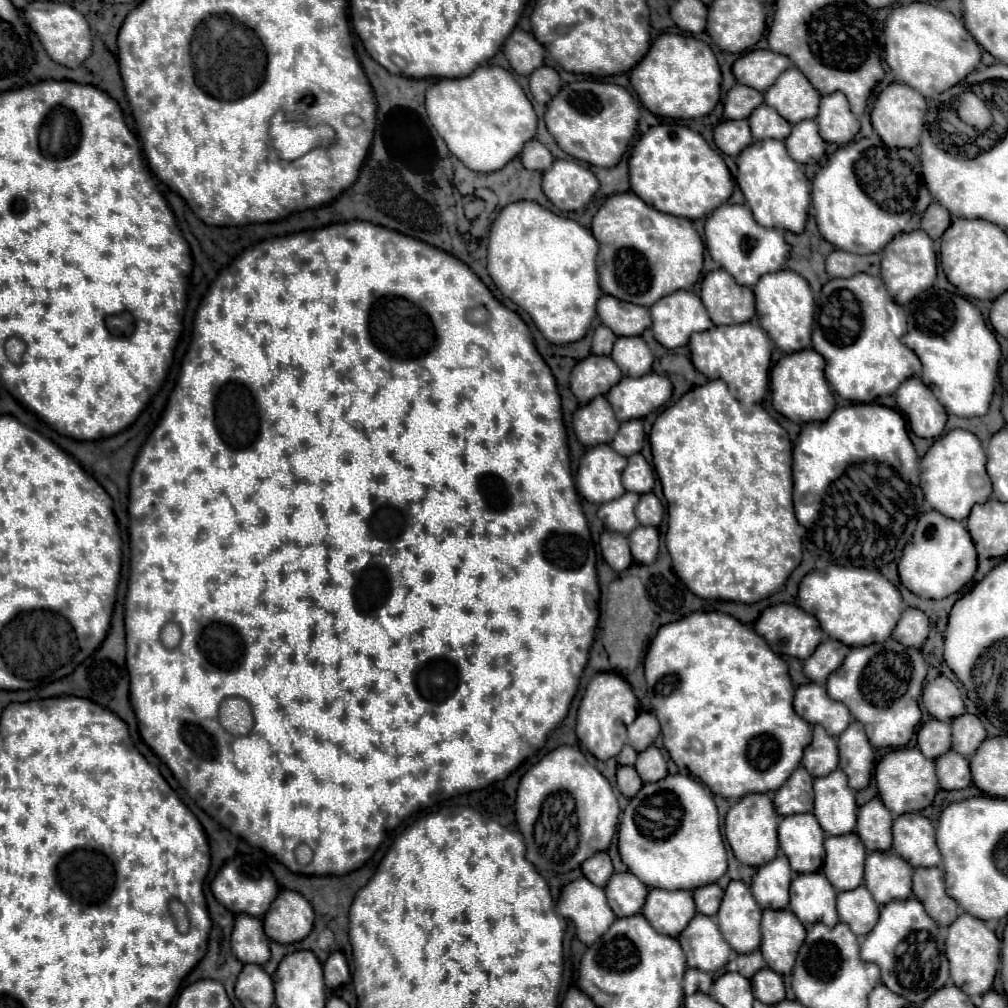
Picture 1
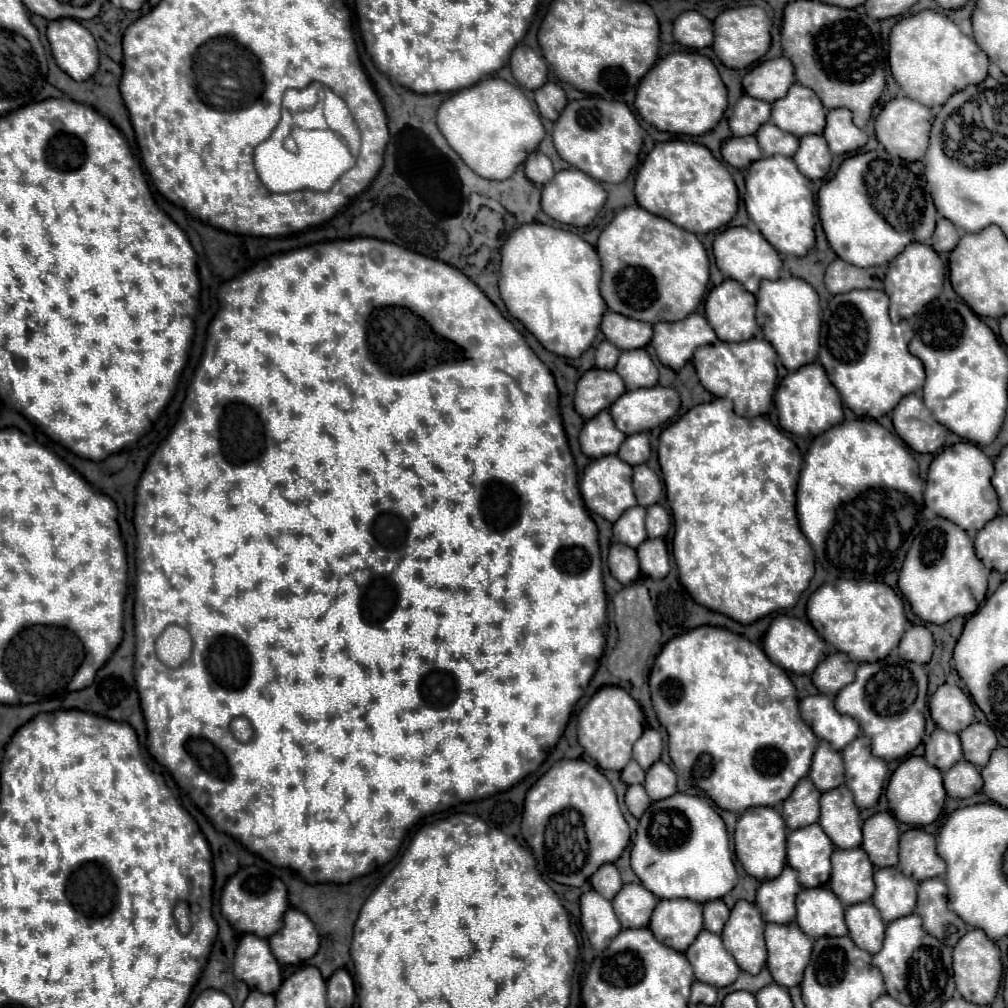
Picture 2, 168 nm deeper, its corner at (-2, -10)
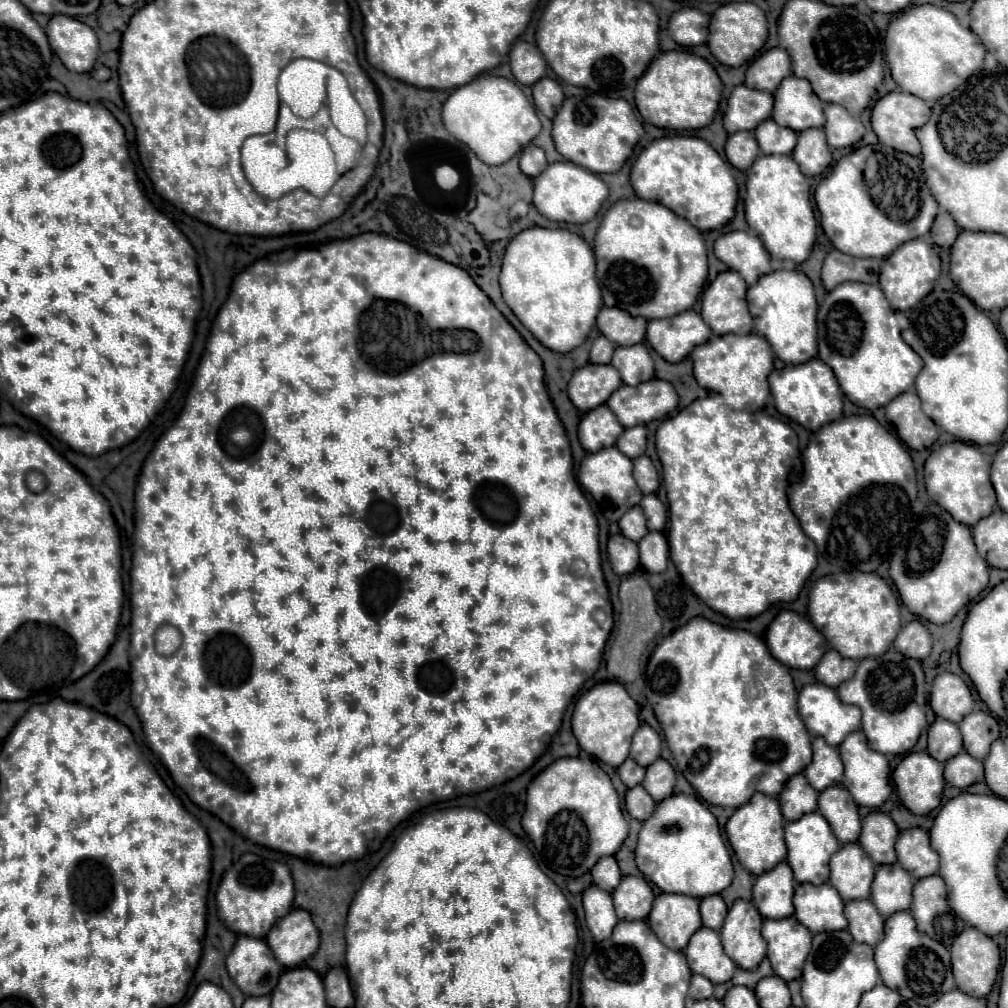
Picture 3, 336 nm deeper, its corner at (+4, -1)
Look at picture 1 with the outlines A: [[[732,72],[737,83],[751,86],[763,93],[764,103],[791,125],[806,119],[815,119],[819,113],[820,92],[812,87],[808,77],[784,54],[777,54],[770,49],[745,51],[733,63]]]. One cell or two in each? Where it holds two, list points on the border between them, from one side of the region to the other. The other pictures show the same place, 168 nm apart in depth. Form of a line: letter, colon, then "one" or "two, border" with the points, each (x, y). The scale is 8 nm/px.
A: two, border (792, 65), (777, 78), (764, 93)

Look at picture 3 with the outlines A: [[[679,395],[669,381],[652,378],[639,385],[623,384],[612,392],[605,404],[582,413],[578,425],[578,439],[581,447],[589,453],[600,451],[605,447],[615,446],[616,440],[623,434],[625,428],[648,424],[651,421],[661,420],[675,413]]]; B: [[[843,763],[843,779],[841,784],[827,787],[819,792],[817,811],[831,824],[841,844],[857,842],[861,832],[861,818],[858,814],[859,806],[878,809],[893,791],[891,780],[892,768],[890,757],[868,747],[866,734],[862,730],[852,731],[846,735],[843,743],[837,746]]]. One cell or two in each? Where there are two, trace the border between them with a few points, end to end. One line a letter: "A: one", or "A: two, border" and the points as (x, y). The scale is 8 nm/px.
A: two, border (604, 404), (610, 409), (619, 424), (625, 427)
B: two, border (840, 784), (847, 790), (858, 806)

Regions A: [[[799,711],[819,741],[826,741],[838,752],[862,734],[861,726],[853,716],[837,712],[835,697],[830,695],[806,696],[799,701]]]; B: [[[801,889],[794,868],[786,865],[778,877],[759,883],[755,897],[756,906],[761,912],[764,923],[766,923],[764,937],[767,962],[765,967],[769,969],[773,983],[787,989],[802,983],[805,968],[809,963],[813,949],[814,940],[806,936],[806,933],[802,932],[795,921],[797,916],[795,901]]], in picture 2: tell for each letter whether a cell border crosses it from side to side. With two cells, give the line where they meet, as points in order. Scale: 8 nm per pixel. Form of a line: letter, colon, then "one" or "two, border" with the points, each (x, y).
A: one
B: two, border (794, 921), (790, 923), (766, 923)

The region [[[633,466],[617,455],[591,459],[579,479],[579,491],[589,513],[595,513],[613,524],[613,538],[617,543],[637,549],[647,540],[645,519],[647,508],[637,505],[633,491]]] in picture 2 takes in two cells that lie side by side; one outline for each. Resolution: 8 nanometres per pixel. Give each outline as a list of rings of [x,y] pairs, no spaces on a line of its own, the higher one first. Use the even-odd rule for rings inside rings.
[[[617,455],[591,459],[579,479],[579,491],[589,513],[598,514],[613,525],[617,523],[617,520],[621,519],[621,516],[625,515],[629,508],[637,505],[632,478],[633,466]]]
[[[640,505],[629,508],[629,511],[626,511],[625,515],[613,525],[615,541],[637,549],[642,542],[647,540],[646,516],[647,508]]]

